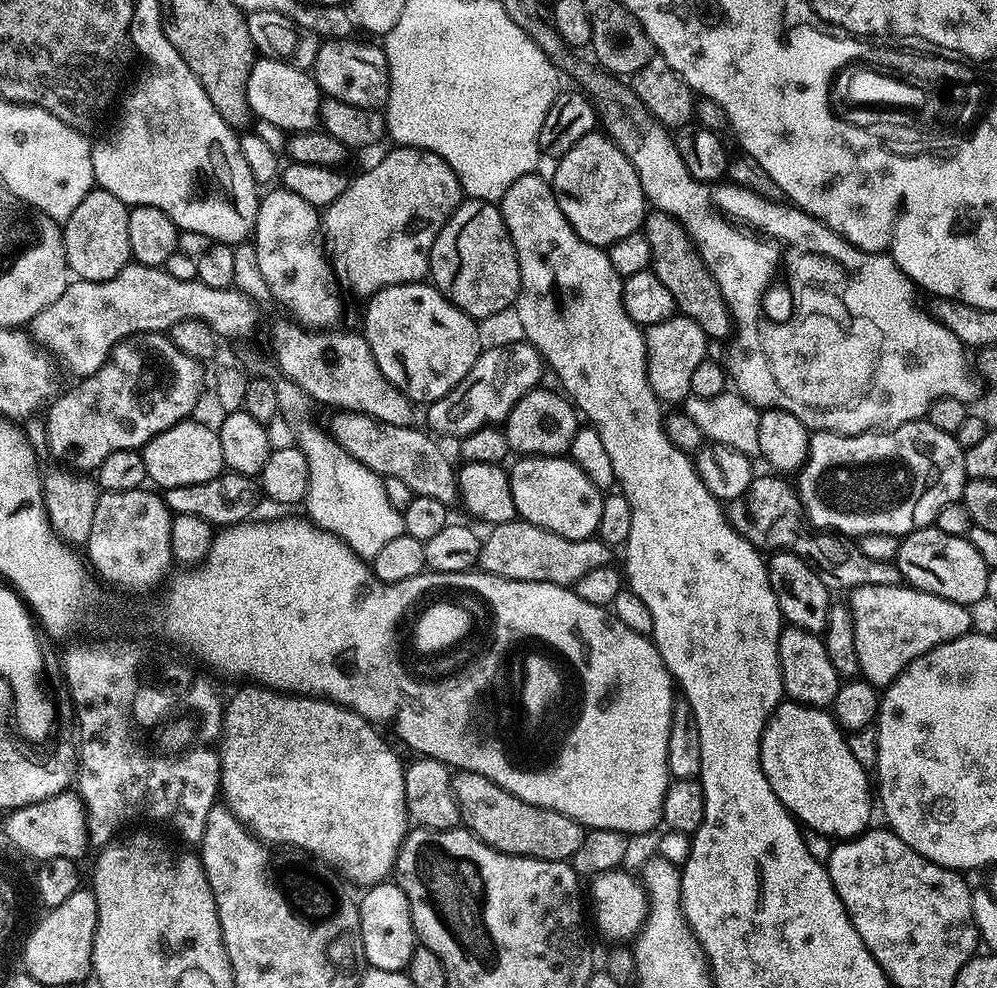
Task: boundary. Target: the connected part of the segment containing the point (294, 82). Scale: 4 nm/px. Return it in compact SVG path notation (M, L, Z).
M257 59L248 79L248 101L253 117L274 122L289 134L311 132L322 120L322 93L315 79L287 60Z

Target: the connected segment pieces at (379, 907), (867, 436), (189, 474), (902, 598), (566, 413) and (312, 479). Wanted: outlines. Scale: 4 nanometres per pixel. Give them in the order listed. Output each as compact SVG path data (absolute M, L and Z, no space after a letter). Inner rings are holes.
M381 882L371 885L363 897L359 897L360 929L365 961L372 968L403 972L410 962L410 954L418 947L414 922L410 914L410 902L395 882Z
M924 418L912 420L891 432L859 432L856 436L813 432L808 441L808 459L804 461L798 479L800 504L813 528L849 538L866 534L894 534L903 538L919 528L933 527L938 510L963 497L966 483L964 449L953 433L930 426Z
M189 418L178 422L162 430L162 434L150 438L150 442L144 445L142 451L146 462L146 474L157 489L210 482L210 478L219 476L225 471L219 431L213 425L211 428L210 425L196 419Z
M903 583L894 586L858 586L851 589L846 603L852 613L852 633L854 634L854 650L858 650L858 666L860 676L877 690L883 690L896 679L922 654L934 650L940 644L956 640L959 636L967 636L973 631L972 616L963 604L955 604L938 594L923 592Z
M537 386L510 410L502 424L502 431L513 453L520 452L521 457L563 457L567 453L578 427L578 412L571 399L556 392L547 392L544 386Z
M280 378L276 380L278 390L278 406L282 420L292 427L296 435L295 447L306 458L308 467L308 504L307 519L322 530L334 534L350 550L354 550L363 560L371 562L393 538L404 535L404 513L390 506L390 498L386 498L384 477L370 470L358 458L351 456L327 427L312 421L312 397L302 390L302 386L293 380Z

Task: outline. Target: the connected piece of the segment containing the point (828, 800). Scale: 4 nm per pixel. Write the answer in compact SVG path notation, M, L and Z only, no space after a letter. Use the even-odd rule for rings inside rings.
M785 699L768 717L760 739L760 765L778 798L808 832L817 832L837 841L851 840L869 831L874 808L874 792L870 787L870 772L854 758L848 736L831 711L812 708Z

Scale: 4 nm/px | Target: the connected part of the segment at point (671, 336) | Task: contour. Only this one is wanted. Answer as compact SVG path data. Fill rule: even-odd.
M679 314L666 322L647 325L643 333L644 345L648 351L648 384L659 400L667 403L669 400L672 406L679 405L690 395L690 378L698 362L705 360L710 337L704 333L702 326L698 326L698 322Z

